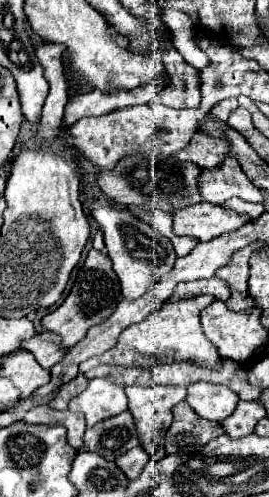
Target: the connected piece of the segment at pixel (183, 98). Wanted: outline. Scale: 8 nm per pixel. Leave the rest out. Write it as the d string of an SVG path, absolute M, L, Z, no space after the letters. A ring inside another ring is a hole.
M169 45L165 53L159 51L159 57L163 57L163 63L167 63L167 73L171 83L159 93L159 103L183 109L183 107L199 107L201 103L201 91L199 91L199 71L185 63L185 59L179 55L179 51Z

